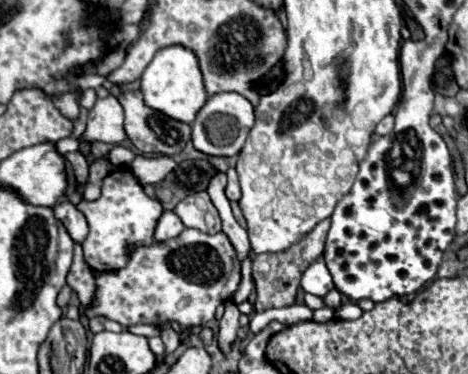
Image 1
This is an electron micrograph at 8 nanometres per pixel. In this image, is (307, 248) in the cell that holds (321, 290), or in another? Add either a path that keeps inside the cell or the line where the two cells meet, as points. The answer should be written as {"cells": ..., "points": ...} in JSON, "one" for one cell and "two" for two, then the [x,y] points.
{"cells":"two","points":[[300,286],[300,279],[302,278],[303,272],[307,270],[307,268],[313,262],[316,262],[316,259],[319,259],[322,256]]}

